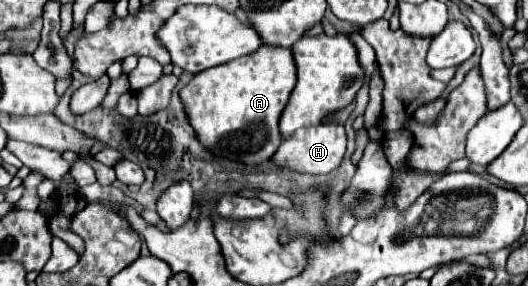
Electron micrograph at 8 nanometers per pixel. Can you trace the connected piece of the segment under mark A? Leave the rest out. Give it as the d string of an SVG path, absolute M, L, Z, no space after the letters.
M262 45L256 53L194 75L190 83L180 89L180 99L188 113L188 123L192 123L196 139L204 149L214 151L216 157L256 167L266 163L282 143L278 119L294 83L296 67L290 49Z

